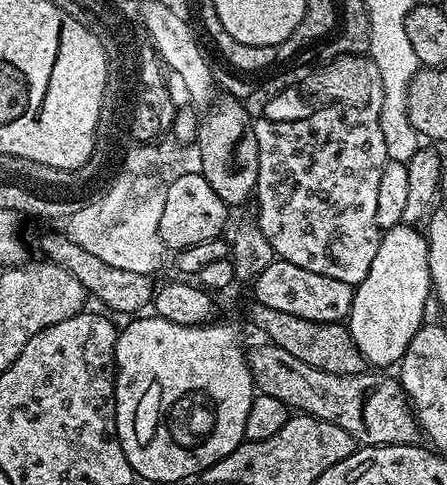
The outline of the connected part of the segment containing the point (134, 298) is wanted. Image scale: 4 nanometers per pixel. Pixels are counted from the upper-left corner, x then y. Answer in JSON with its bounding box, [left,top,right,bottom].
[39,231,156,316]

